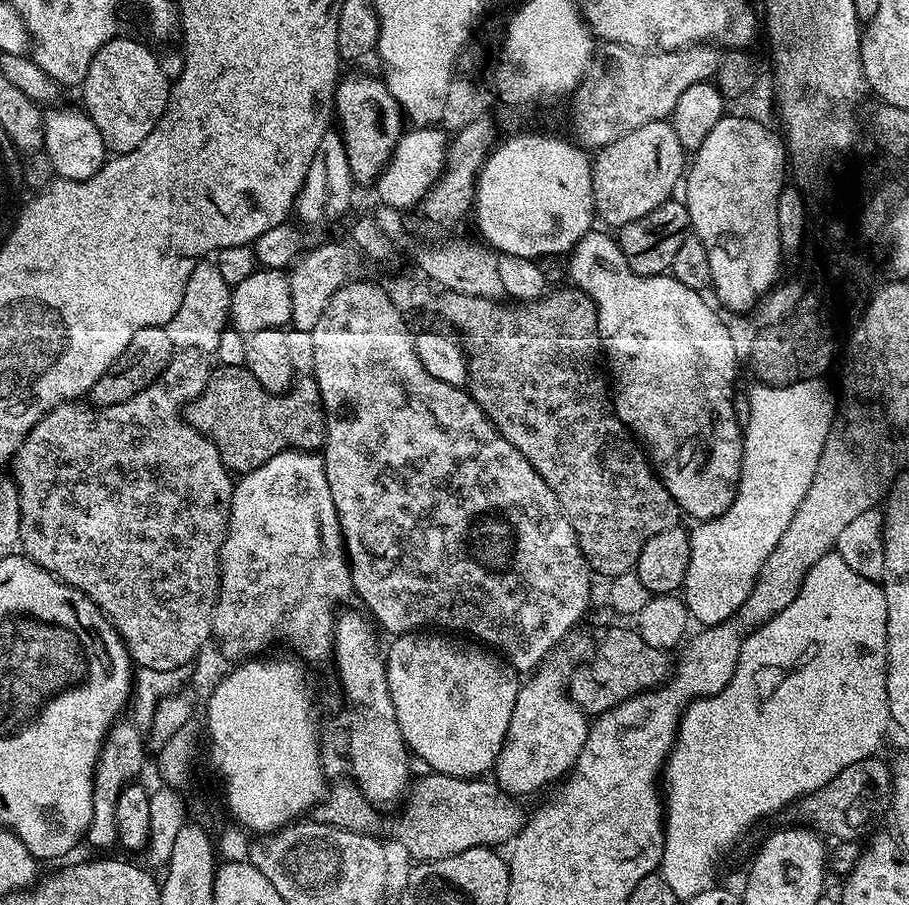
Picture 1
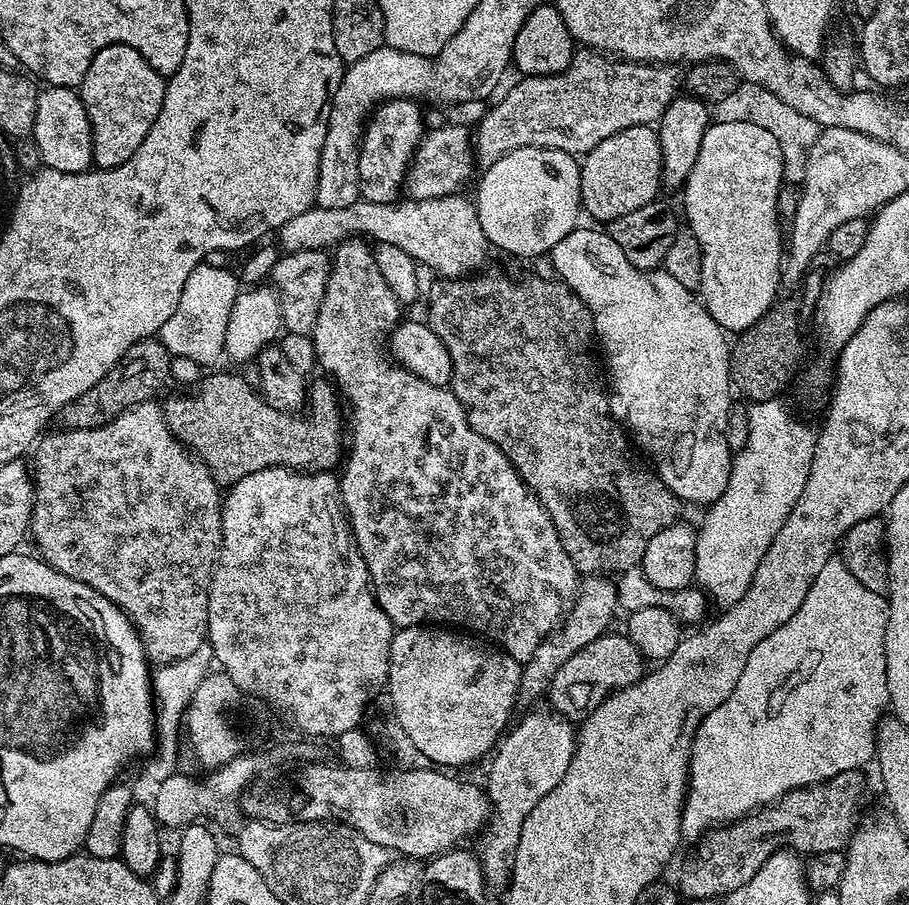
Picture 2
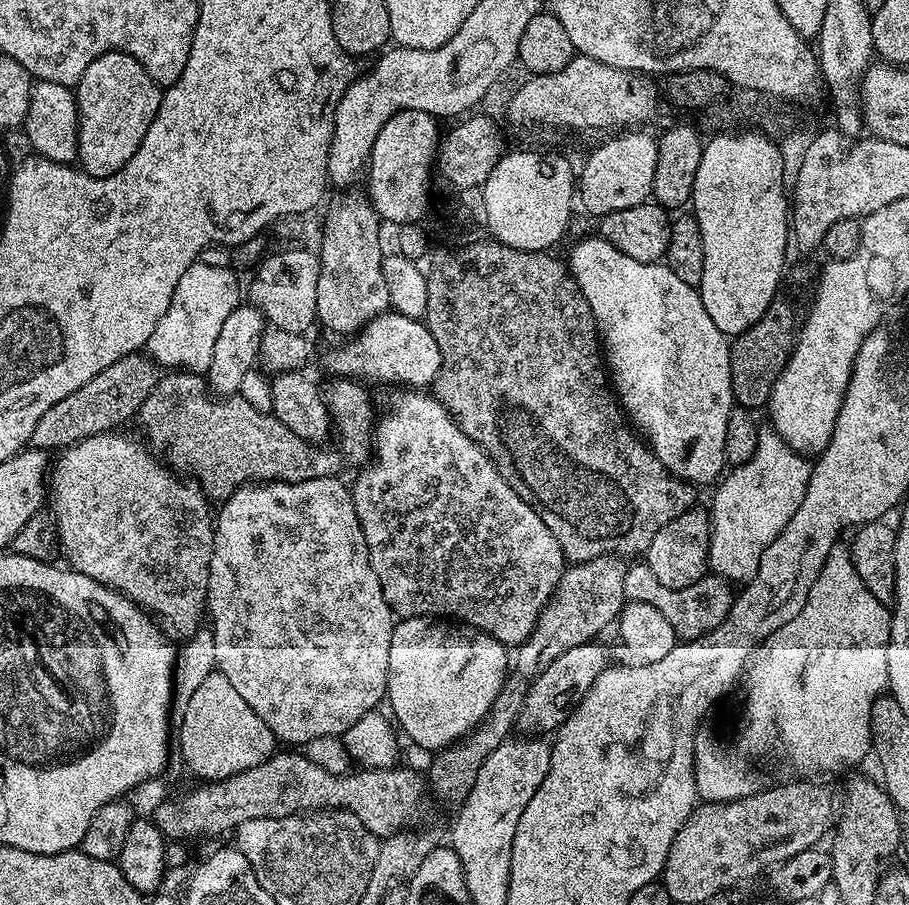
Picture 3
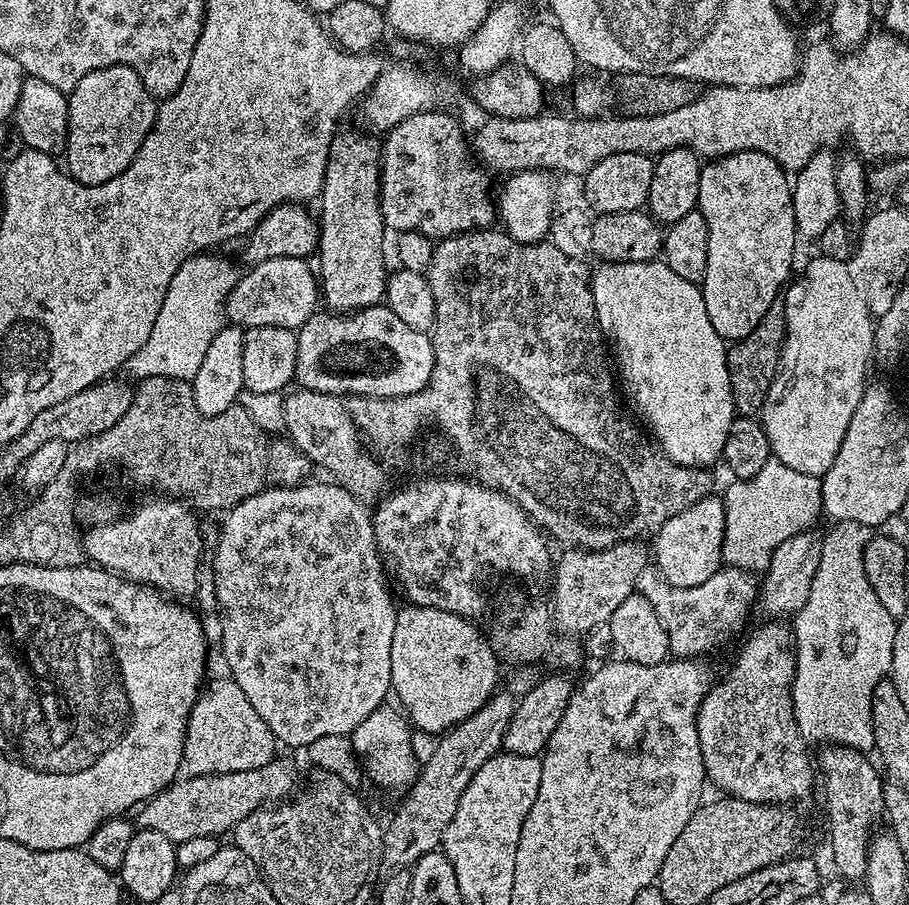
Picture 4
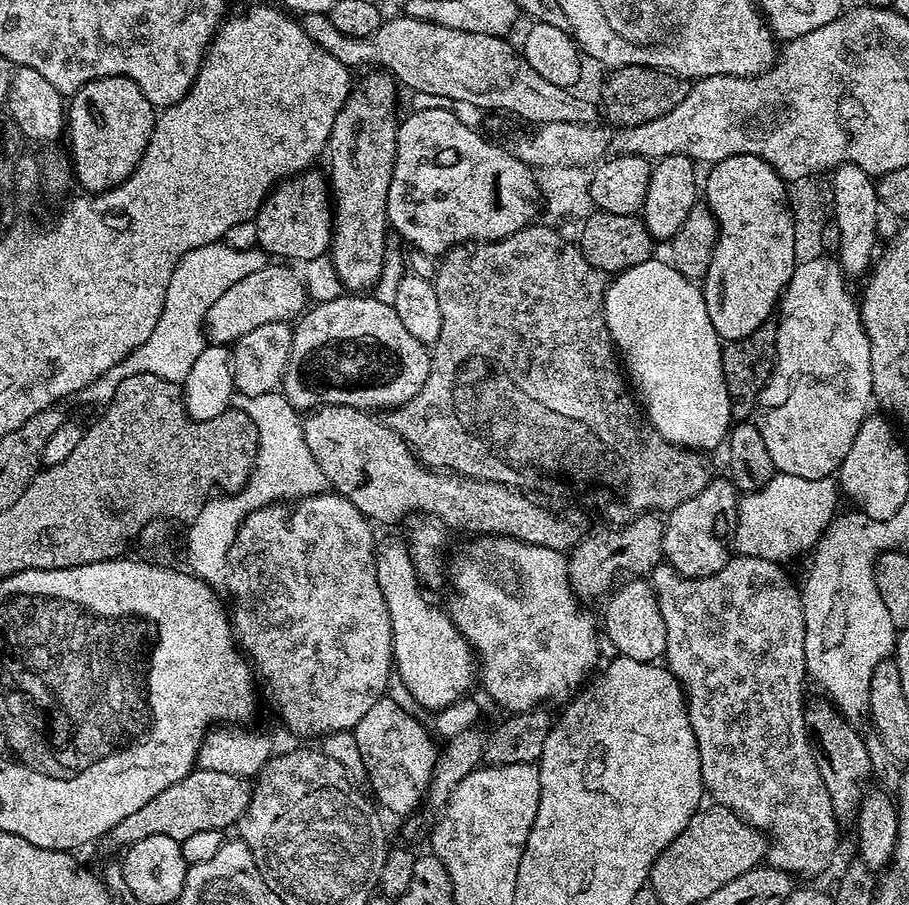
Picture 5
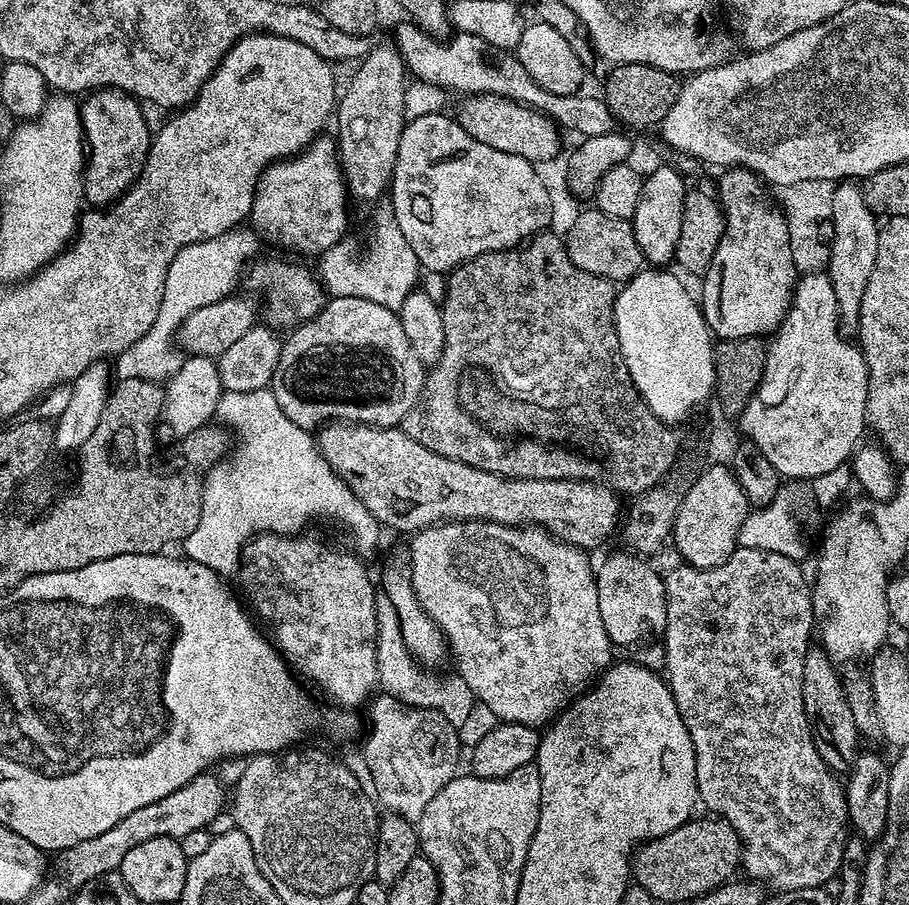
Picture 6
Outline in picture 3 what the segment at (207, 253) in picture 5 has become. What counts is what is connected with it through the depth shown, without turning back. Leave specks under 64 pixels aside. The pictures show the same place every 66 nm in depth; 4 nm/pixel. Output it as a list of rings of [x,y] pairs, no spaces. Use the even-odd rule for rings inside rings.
[[[197,262],[182,274],[178,286],[174,286],[174,298],[170,310],[162,314],[162,322],[154,326],[146,345],[147,355],[164,370],[183,370],[197,374],[207,373],[214,358],[214,342],[226,323],[226,318],[242,304],[242,284],[231,267]]]

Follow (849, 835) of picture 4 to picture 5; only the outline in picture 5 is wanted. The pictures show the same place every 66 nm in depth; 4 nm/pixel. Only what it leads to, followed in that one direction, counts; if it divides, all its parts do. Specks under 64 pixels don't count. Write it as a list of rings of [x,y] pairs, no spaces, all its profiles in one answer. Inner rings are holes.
[[[809,699],[804,706],[804,721],[808,727],[808,735],[814,745],[818,770],[822,774],[822,782],[826,786],[826,794],[830,794],[830,802],[834,806],[836,822],[841,826],[852,826],[856,823],[856,815],[860,809],[860,799],[870,787],[873,779],[870,754],[866,754],[866,742],[863,735],[855,732],[853,721],[840,713],[840,709],[827,699]]]

